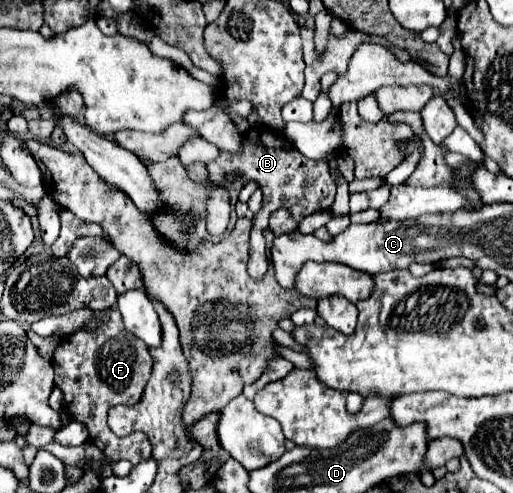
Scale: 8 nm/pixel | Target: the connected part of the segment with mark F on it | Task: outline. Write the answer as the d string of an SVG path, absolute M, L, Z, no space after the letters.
M115 309L97 311L101 313L101 327L95 333L75 331L65 335L55 349L53 367L55 367L55 385L63 391L65 411L71 413L75 421L81 421L89 427L91 441L115 463L119 459L127 459L133 465L151 457L149 441L143 433L133 433L127 437L117 437L107 427L107 411L109 407L123 403L135 405L141 399L141 393L149 381L153 359L149 355L149 347L129 335L121 323L121 315Z

